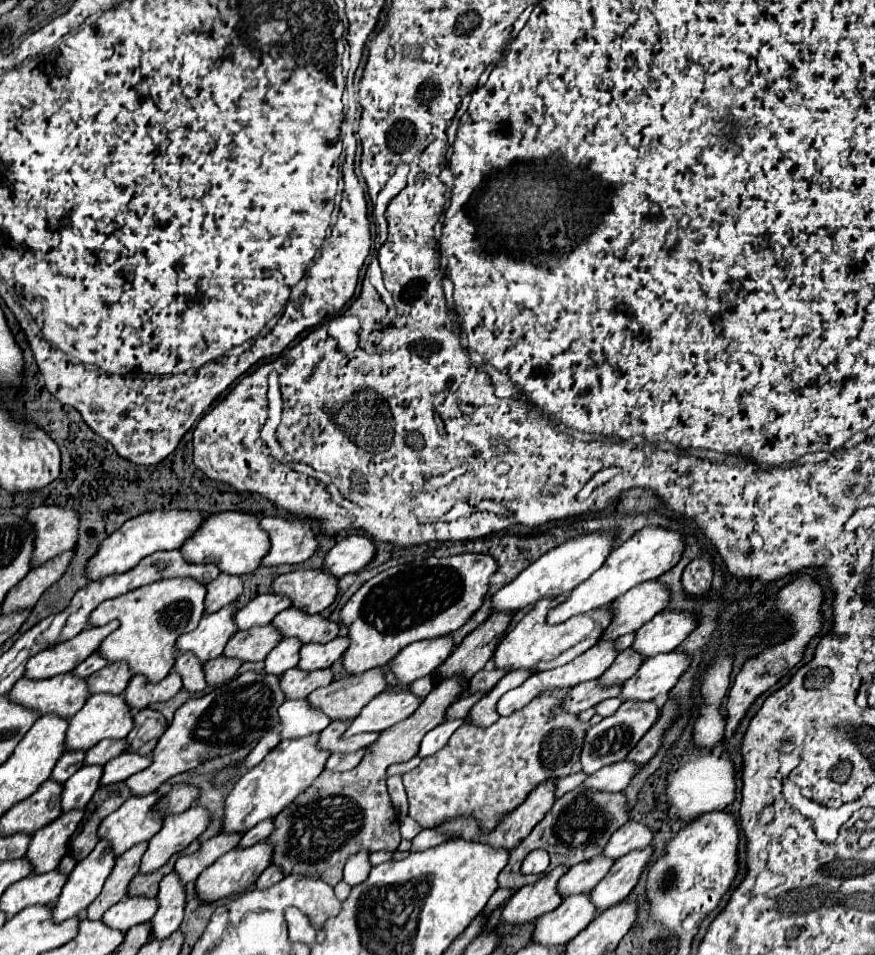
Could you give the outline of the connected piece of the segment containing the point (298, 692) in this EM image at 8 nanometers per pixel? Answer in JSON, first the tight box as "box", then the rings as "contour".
{"box":[280,669,332,699],"contour":[[[288,669],[280,677],[280,689],[286,699],[306,699],[314,689],[326,687],[332,681],[332,671],[330,669],[320,669],[320,671],[298,671]]]}

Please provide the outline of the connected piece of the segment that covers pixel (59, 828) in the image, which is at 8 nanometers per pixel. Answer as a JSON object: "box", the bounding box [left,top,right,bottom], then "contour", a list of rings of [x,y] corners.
{"box":[26,811,84,875],"contour":[[[68,811],[32,835],[26,851],[26,859],[32,865],[32,873],[40,875],[58,867],[60,859],[66,853],[70,837],[82,821],[82,815],[84,811]]]}

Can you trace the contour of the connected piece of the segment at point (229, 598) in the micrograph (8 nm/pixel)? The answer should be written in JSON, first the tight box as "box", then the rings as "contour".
{"box":[204,573,242,613],"contour":[[[220,573],[210,585],[204,599],[204,613],[216,613],[242,595],[242,581],[236,575]]]}

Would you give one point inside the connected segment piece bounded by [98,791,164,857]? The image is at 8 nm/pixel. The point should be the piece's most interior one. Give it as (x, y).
(135, 822)

